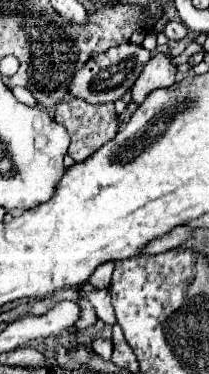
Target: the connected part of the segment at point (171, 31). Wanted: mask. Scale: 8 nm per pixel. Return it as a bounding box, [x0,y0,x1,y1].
[163,21,187,41]

